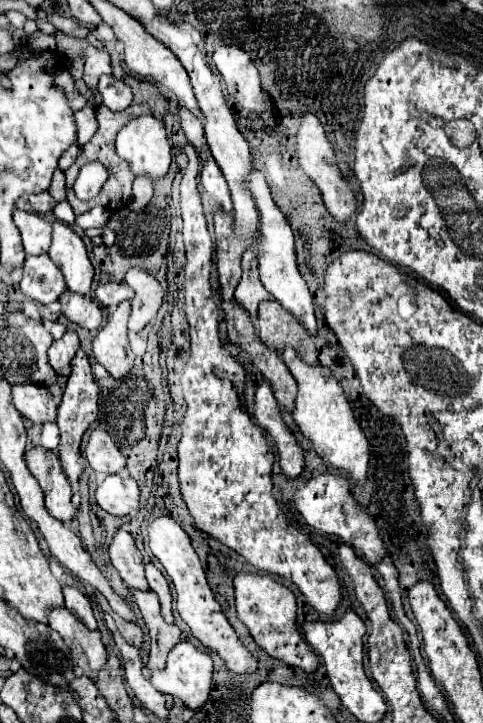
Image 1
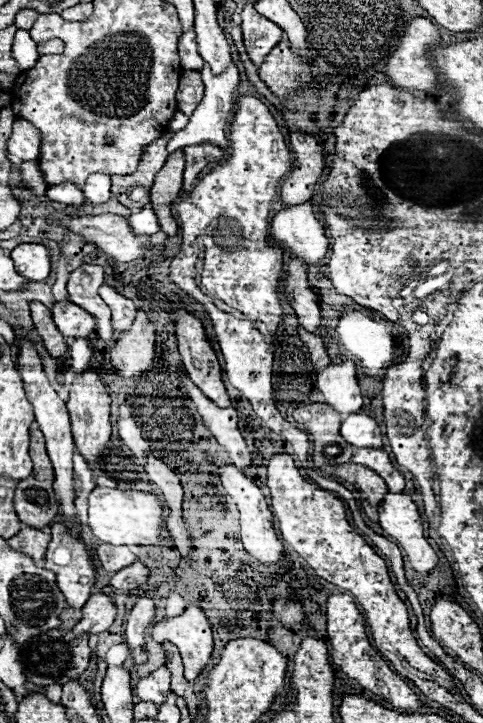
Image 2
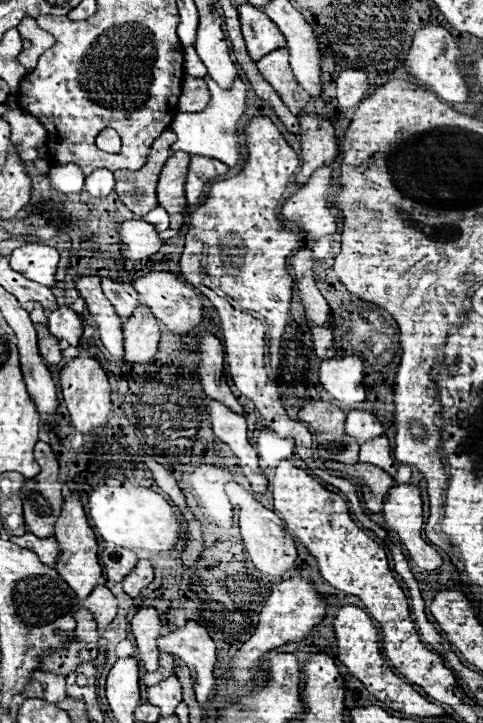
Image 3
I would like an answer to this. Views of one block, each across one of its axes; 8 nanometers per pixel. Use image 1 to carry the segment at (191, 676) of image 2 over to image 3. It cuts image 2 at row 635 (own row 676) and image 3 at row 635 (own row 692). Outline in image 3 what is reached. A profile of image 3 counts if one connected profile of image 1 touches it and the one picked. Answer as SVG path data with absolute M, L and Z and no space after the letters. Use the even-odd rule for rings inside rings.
M188 620L182 630L174 630L170 634L160 636L158 648L186 662L192 672L198 702L208 704L210 698L216 694L216 648L210 634L194 620Z

